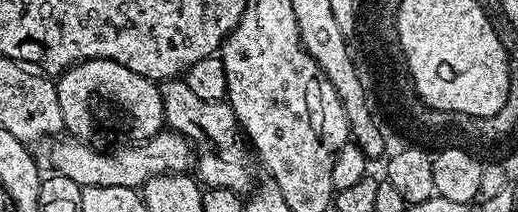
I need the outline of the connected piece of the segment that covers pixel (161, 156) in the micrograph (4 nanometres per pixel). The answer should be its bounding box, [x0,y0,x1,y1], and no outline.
[50,130,194,189]

